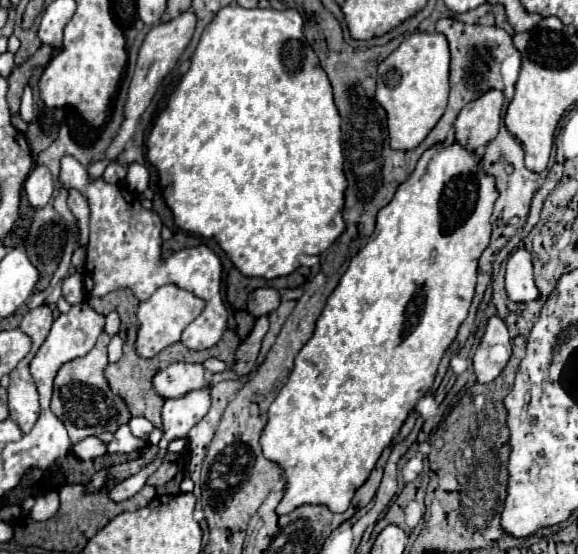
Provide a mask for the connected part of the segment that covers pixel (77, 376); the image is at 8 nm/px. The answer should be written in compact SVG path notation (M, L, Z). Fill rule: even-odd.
M104 332L98 338L96 346L86 356L66 362L54 378L52 412L66 426L72 444L78 444L80 440L84 440L86 436L92 436L92 434L114 432L120 424L126 424L130 420L126 404L122 402L120 396L112 394L112 390L104 378L104 368L108 364L108 356L106 356L108 342L110 342L110 336Z

